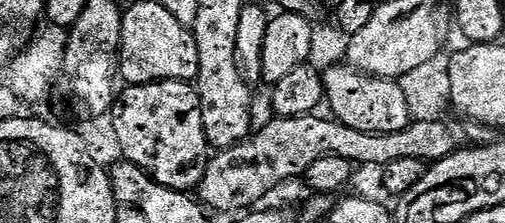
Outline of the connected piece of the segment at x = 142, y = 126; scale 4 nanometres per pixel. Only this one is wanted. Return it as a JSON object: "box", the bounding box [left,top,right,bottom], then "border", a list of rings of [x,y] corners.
{"box":[112,80,211,193],"border":[[[164,80],[150,84],[135,84],[124,89],[126,92],[116,97],[112,109],[115,131],[122,147],[122,157],[139,166],[159,186],[167,186],[171,190],[192,193],[200,189],[201,179],[205,176],[205,168],[211,159],[211,145],[203,130],[203,110],[196,87],[183,80]]]}

